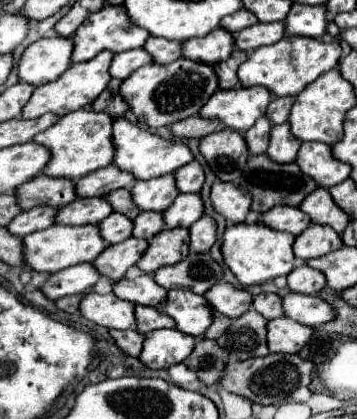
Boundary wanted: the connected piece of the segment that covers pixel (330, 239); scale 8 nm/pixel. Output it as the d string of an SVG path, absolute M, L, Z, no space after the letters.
M309 224L293 242L293 254L301 260L325 256L337 248L341 248L341 236L333 228Z

